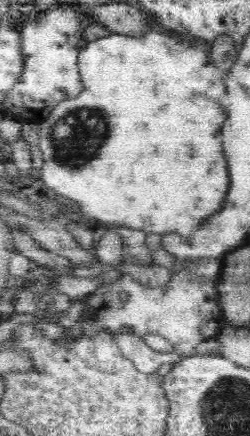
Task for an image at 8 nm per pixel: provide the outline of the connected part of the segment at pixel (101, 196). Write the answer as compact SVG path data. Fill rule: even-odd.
M147 30L143 37L131 37L127 34L109 34L106 38L89 41L85 48L82 48L78 56L79 74L83 83L83 92L79 98L69 98L55 106L53 114L49 116L47 122L43 122L39 132L39 148L42 153L44 165L41 167L41 180L49 192L55 192L71 198L79 204L79 207L87 216L97 218L99 222L111 224L116 227L127 227L130 229L145 231L148 234L179 233L188 239L198 228L199 224L209 218L209 214L216 213L223 206L223 198L227 197L227 188L230 185L230 177L227 178L227 160L223 156L223 146L221 146L221 136L223 136L223 122L225 122L225 110L221 110L219 96L225 92L223 76L221 70L209 66L207 55L211 52L211 47L203 41L197 41L195 37L187 37L186 34L167 35Z

